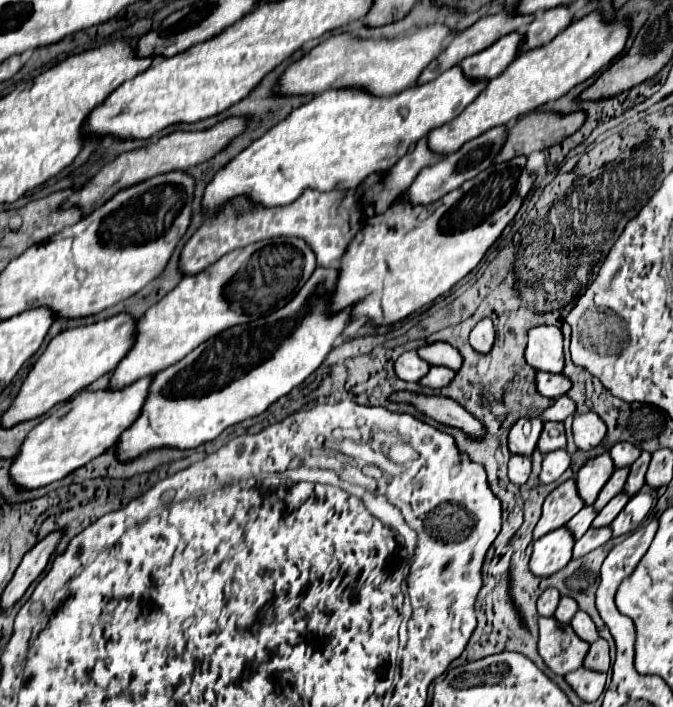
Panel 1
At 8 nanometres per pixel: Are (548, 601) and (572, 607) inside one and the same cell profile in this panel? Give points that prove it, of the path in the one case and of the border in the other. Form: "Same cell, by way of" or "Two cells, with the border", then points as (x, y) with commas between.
Two cells, with the border (553, 617), (554, 612), (556, 612), (556, 608), (560, 603), (561, 596)

